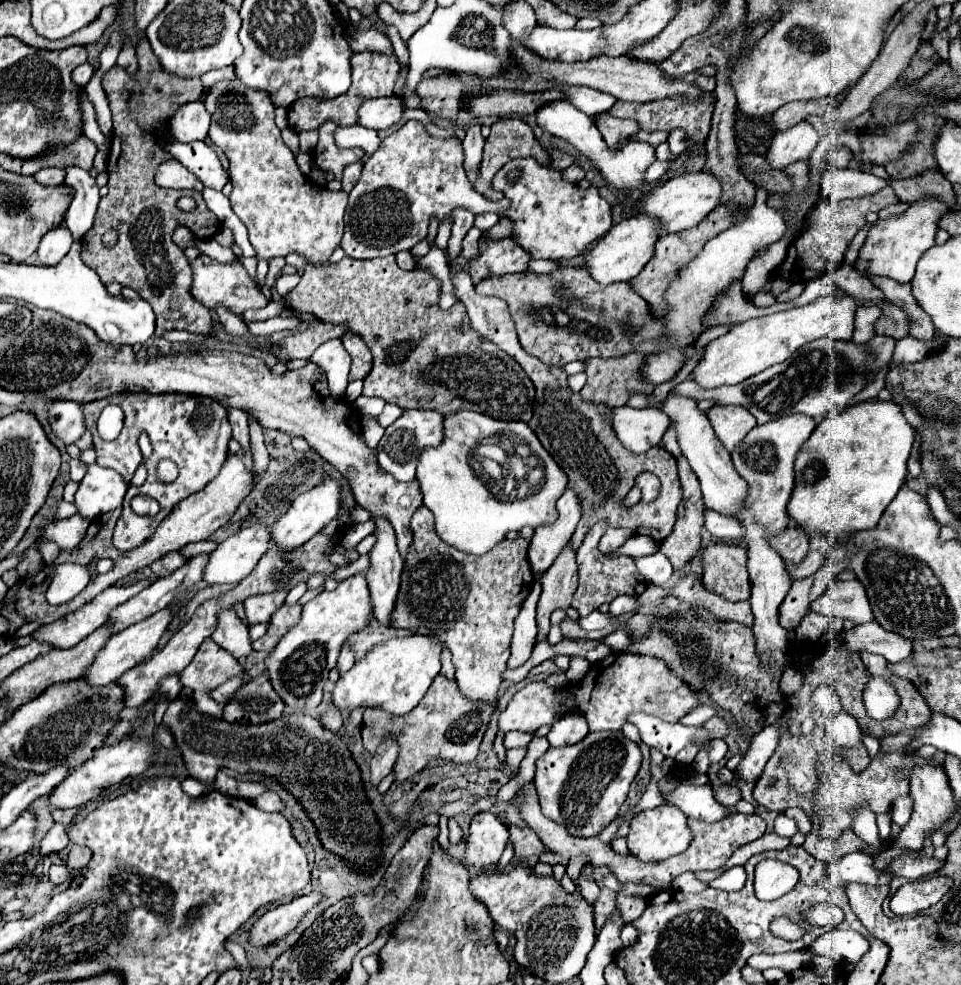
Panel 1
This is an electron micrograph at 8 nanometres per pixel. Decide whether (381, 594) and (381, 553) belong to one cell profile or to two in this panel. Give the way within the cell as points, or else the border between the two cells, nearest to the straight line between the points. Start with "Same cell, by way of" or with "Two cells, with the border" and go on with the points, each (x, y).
Same cell, by way of (379, 574)

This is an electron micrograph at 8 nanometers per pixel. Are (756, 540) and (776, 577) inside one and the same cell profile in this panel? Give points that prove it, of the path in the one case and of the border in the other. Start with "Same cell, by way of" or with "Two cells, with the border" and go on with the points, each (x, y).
Same cell, by way of (770, 561)

